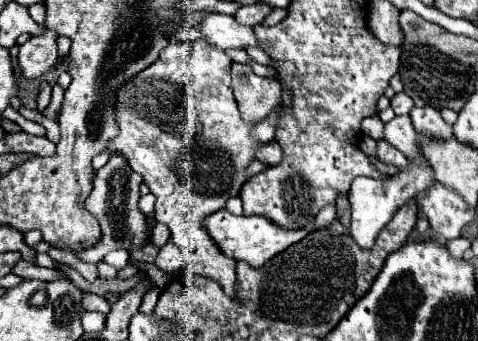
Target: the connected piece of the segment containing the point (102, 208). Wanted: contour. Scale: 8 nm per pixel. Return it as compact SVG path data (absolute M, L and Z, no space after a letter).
M110 154L108 164L102 166L102 168L104 170L96 170L94 190L86 198L84 206L98 220L104 234L102 234L102 240L90 251L74 252L76 257L81 260L95 264L103 260L104 256L114 248L136 250L148 240L148 236L146 236L146 216L138 208L142 176L134 174L134 170L130 170L130 164L126 162L126 158L122 158L122 154Z

